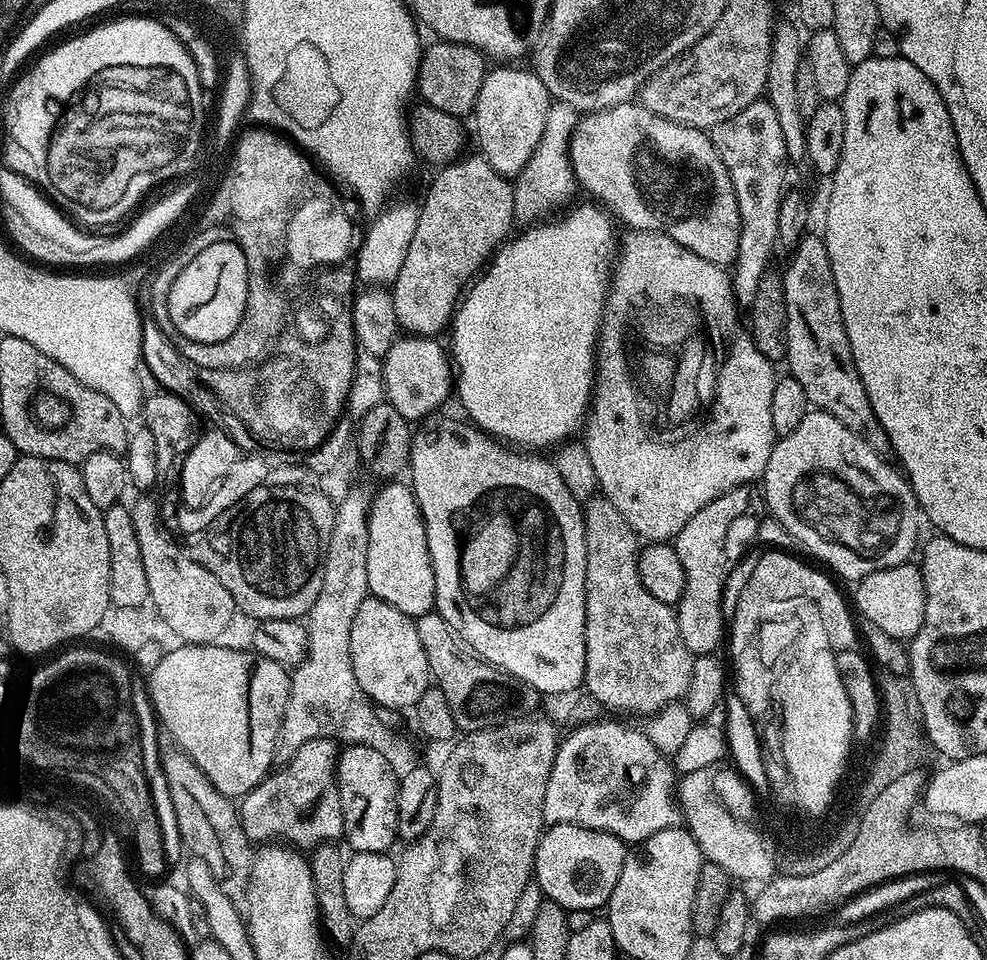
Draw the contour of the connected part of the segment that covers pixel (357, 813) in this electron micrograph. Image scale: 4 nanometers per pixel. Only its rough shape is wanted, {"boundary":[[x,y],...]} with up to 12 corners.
{"boundary":[[368,745],[336,761],[343,839],[355,852],[397,843],[398,776]]}

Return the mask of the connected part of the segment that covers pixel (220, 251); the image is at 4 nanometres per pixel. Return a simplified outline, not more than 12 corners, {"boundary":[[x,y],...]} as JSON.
{"boundary":[[207,246],[178,274],[168,316],[187,340],[222,342],[240,325],[248,263]]}

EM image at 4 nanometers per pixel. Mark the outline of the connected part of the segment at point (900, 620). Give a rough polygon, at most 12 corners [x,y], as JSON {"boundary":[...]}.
{"boundary":[[890,566],[855,585],[854,608],[890,638],[924,621],[924,575]]}

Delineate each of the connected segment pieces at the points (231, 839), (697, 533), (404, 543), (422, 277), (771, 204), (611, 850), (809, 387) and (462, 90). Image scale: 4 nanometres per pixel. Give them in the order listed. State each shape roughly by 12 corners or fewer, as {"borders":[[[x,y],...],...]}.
{"borders":[[[161,747],[183,847],[243,901],[254,844],[237,805]],[[735,488],[674,537],[675,605],[693,657],[725,639],[724,583],[760,528],[762,496]],[[407,483],[368,509],[368,591],[415,618],[435,609],[426,526]],[[483,155],[432,180],[390,291],[435,337],[514,225],[513,181]],[[764,98],[710,135],[738,198],[737,305],[778,248],[790,161]],[[577,824],[540,833],[534,884],[568,912],[607,905],[629,849]],[[805,234],[786,286],[787,371],[881,454],[828,251]],[[437,39],[420,53],[423,103],[467,117],[486,71],[477,48]]]}

